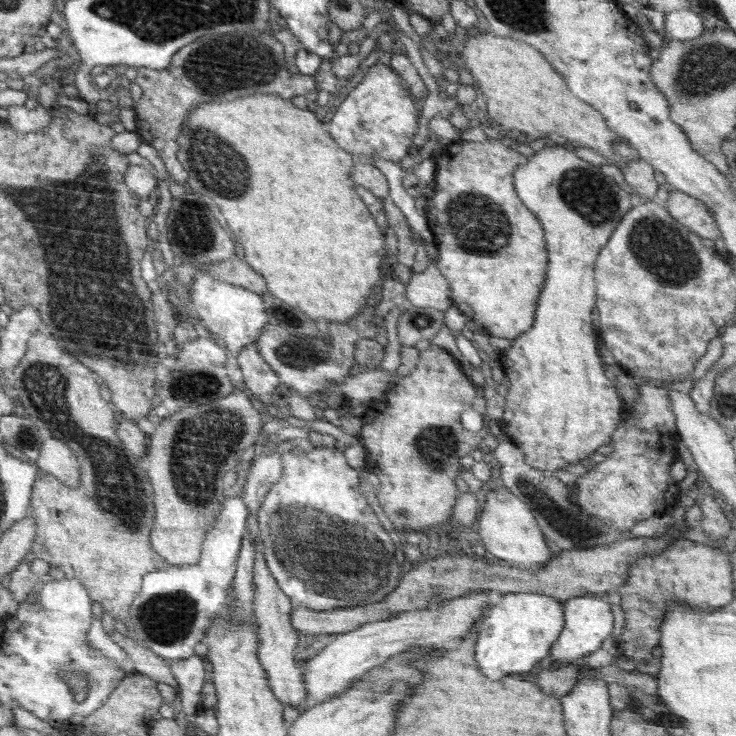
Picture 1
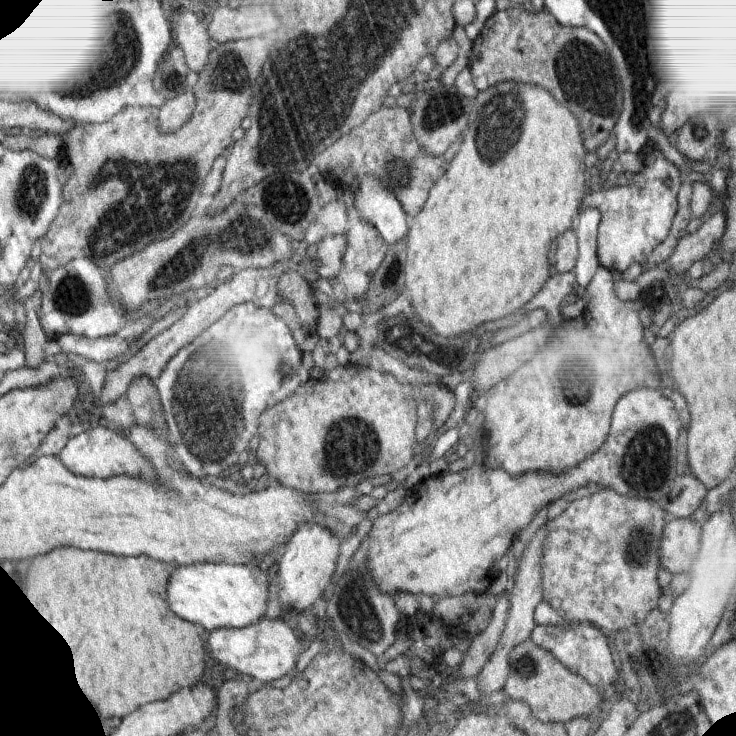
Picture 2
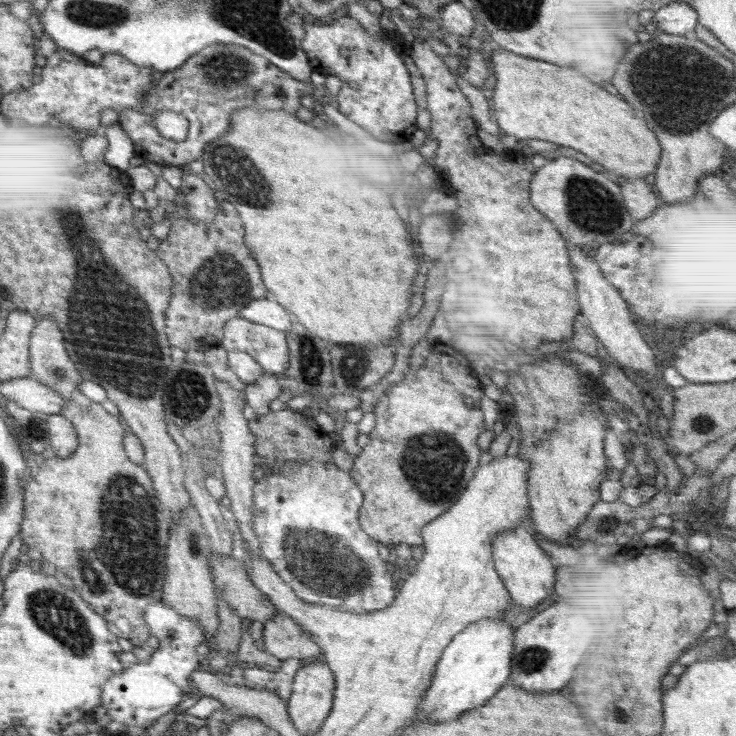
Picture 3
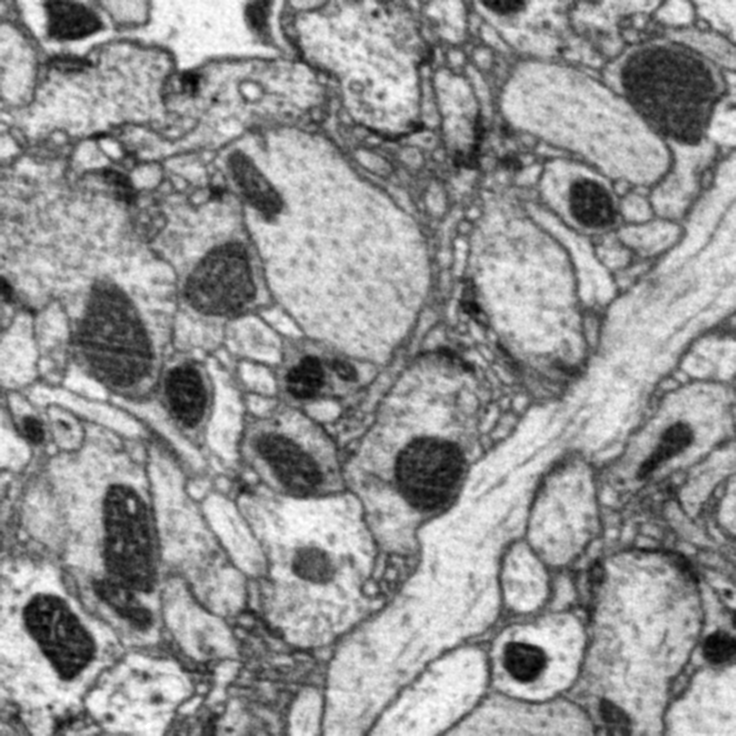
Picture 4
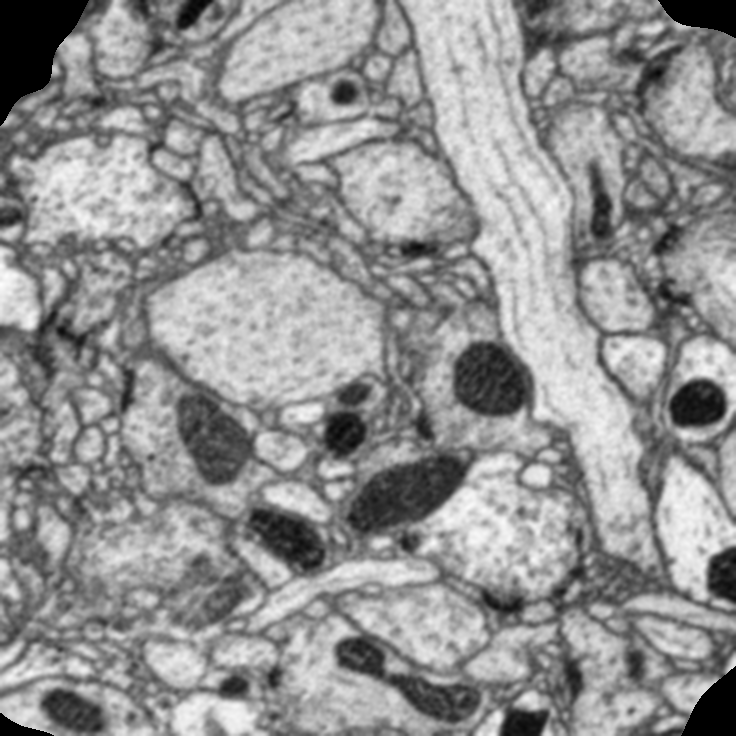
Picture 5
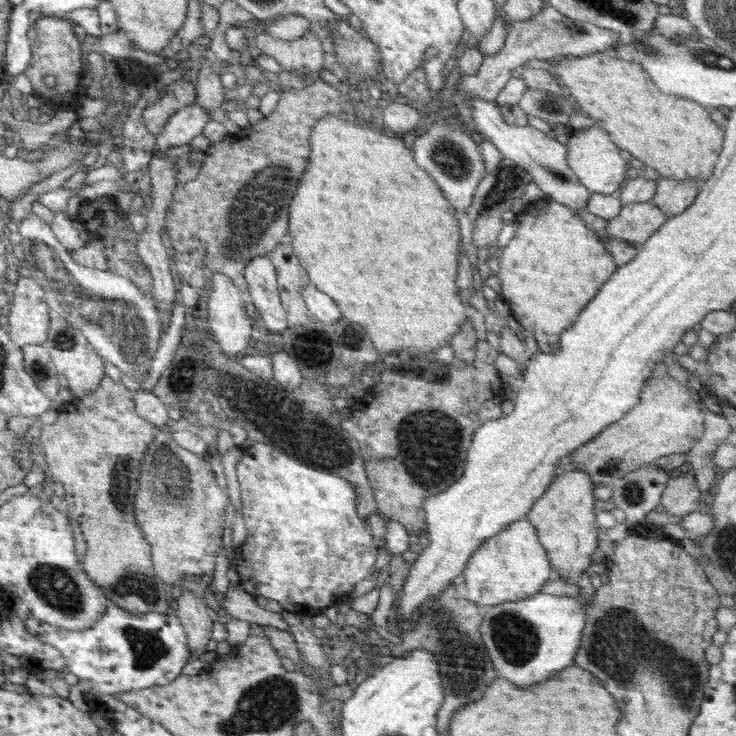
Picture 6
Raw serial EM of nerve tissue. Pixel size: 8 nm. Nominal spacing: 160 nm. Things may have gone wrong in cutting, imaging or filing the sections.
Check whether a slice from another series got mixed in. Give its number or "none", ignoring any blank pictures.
none

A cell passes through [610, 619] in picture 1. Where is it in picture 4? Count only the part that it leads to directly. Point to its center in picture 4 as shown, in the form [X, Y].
[534, 661]

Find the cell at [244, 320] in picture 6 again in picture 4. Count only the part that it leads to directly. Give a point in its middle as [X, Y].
[224, 430]

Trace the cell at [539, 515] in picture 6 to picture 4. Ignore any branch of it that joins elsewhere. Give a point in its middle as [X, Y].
[565, 516]

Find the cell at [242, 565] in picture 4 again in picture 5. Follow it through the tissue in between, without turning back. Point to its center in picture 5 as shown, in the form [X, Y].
[355, 570]

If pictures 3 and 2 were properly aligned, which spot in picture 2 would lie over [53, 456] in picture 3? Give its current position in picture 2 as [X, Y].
[164, 112]

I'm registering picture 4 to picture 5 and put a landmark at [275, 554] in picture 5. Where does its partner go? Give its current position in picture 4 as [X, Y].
[161, 388]

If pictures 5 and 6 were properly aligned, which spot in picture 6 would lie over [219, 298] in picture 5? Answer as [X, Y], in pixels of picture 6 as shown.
[368, 166]

